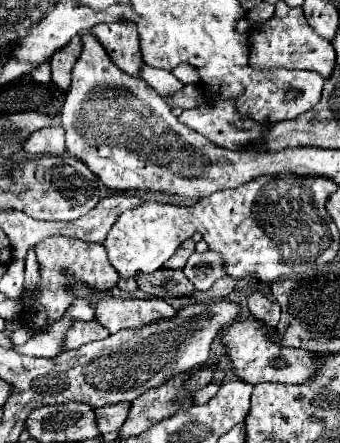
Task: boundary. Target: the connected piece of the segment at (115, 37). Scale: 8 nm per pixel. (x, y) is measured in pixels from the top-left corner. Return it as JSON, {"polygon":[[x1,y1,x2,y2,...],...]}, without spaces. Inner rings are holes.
{"polygon":[[116,21,116,23,102,23,94,25,90,33,102,43,102,47,108,51,110,59,122,69,128,71,134,77,138,75,138,63,142,63,140,57,140,45,138,45,138,31,136,23,132,21]]}

